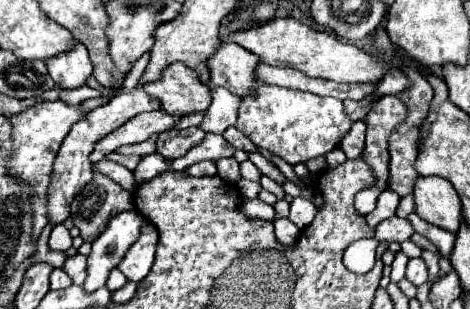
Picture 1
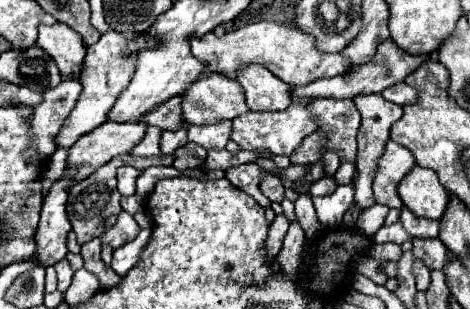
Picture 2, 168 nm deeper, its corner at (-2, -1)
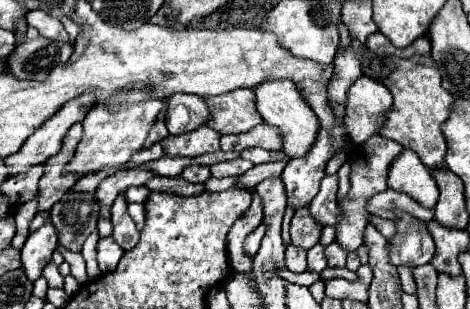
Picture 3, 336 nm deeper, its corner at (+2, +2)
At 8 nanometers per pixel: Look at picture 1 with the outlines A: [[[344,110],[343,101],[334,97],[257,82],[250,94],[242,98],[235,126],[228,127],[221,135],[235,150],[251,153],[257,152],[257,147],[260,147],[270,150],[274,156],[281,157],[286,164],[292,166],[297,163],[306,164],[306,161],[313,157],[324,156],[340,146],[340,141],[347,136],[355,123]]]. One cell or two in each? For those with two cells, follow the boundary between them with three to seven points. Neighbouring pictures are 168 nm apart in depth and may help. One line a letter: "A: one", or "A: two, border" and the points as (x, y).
A: two, border (235, 125), (246, 135), (257, 146)

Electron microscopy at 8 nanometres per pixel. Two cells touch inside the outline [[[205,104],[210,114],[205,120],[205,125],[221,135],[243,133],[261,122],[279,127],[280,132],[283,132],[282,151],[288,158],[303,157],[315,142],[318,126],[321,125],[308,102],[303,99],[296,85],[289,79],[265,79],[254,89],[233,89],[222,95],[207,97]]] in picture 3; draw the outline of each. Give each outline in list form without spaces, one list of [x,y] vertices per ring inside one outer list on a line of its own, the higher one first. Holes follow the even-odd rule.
[[[269,78],[263,80],[253,89],[255,111],[262,117],[263,122],[279,127],[283,132],[283,149],[288,158],[303,157],[316,140],[320,121],[312,111],[308,102],[300,95],[296,85],[289,79]]]
[[[233,89],[222,95],[207,97],[205,104],[210,114],[205,125],[221,135],[243,133],[263,122],[261,115],[255,111],[253,89]]]

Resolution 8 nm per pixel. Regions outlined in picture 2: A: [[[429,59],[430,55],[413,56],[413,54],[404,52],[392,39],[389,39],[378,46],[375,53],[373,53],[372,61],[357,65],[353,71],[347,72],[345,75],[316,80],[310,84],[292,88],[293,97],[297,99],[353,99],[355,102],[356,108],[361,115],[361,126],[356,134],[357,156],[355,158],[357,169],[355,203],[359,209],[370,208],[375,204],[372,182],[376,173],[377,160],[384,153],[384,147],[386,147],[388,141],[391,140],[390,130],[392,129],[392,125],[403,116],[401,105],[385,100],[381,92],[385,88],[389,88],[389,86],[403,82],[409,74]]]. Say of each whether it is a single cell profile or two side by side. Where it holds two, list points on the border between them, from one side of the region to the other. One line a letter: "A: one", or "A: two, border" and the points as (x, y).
A: two, border (380, 93), (358, 94), (353, 99)

